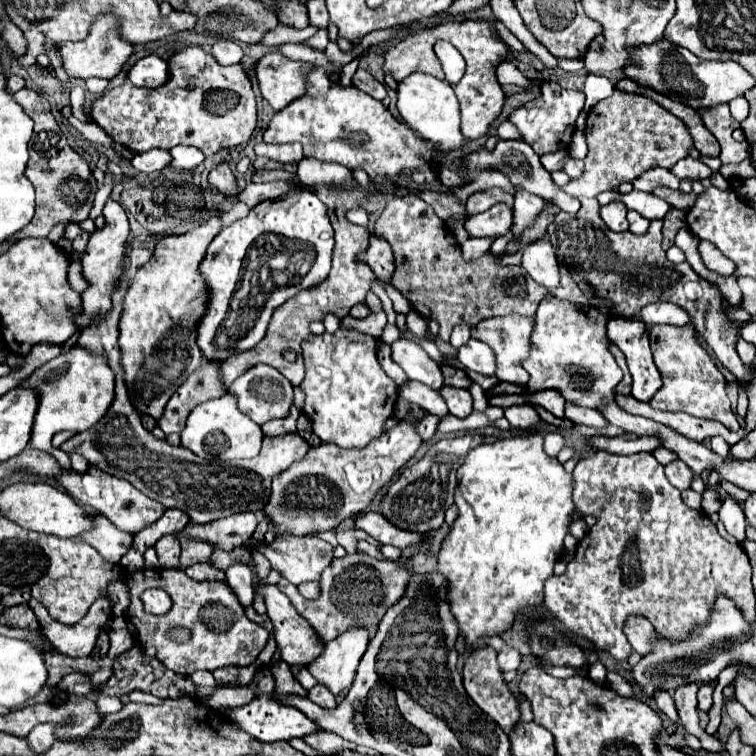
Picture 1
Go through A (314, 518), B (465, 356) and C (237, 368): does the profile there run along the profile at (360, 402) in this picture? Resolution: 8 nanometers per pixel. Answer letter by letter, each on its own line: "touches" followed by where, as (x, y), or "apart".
A: touches (367, 444)
B: apart
C: touches (303, 359)

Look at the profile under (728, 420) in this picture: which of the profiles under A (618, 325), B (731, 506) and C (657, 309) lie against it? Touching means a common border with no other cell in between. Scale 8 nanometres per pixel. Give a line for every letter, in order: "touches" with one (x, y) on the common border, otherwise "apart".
A: touches (654, 364)
B: apart
C: touches (670, 325)

